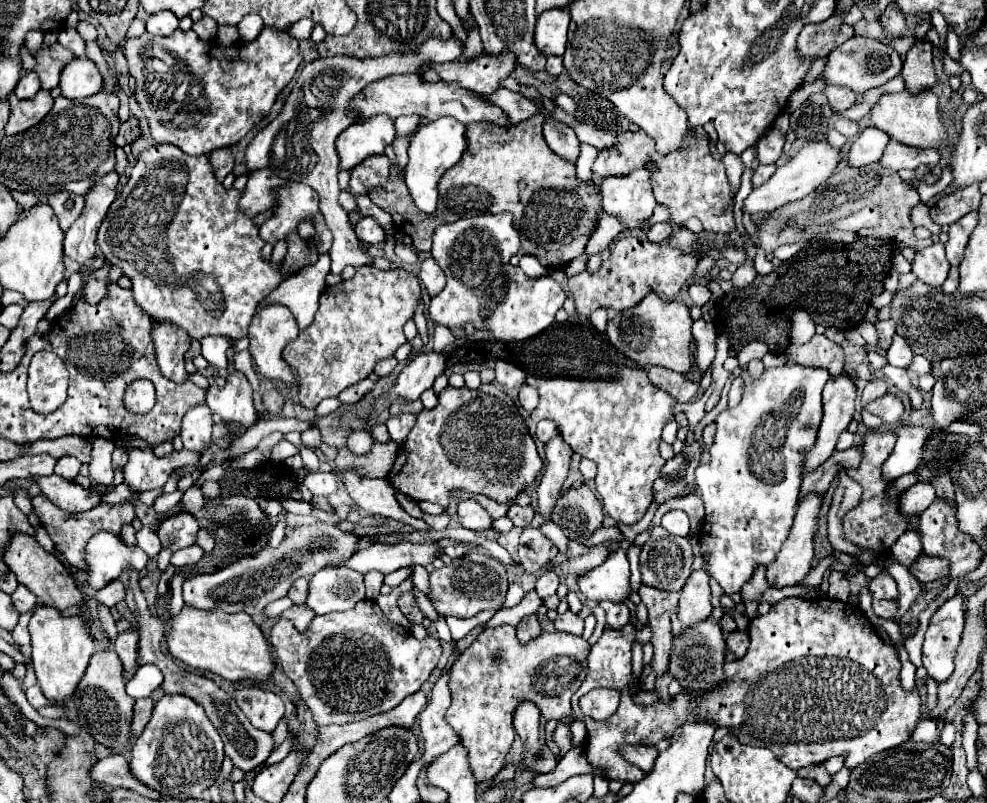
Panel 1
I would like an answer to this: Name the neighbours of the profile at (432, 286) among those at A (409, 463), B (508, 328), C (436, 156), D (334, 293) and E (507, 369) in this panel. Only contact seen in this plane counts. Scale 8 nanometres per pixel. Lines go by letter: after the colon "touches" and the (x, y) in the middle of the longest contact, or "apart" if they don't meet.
A: apart
B: touches (444, 273)
C: apart
D: touches (420, 283)
E: apart

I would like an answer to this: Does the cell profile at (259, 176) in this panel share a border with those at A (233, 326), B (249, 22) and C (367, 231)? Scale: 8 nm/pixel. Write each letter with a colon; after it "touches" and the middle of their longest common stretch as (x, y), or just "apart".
A: touches (241, 210)
B: apart
C: apart

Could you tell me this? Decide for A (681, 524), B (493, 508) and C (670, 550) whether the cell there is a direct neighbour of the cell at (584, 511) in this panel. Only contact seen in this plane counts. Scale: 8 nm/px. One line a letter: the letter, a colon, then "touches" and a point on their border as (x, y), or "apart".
A: apart
B: apart
C: apart

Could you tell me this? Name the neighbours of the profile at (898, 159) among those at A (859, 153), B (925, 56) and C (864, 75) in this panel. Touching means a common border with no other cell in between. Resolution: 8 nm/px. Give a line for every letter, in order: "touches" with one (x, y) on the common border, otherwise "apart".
A: touches (883, 149)
B: apart
C: apart

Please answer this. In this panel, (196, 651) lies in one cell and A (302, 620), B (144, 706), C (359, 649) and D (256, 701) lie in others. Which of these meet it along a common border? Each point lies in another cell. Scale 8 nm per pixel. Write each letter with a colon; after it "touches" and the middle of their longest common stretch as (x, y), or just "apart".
A: apart
B: apart
C: touches (273, 653)
D: touches (255, 683)

